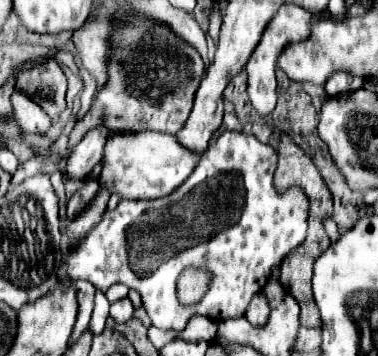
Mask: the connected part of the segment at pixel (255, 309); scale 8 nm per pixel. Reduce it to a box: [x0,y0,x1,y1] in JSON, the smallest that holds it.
[245,292,269,326]

